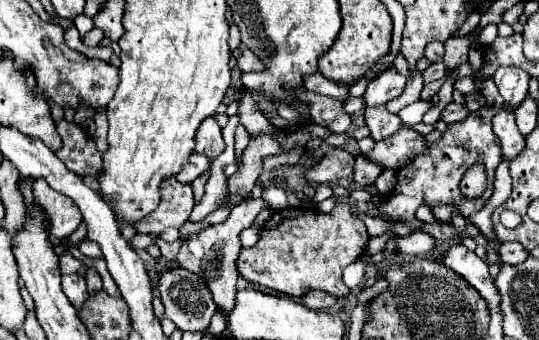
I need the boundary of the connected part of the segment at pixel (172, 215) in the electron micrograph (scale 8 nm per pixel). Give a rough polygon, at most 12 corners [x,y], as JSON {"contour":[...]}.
{"contour":[[163,179],[159,207],[135,231],[159,235],[189,219],[191,185]]}

